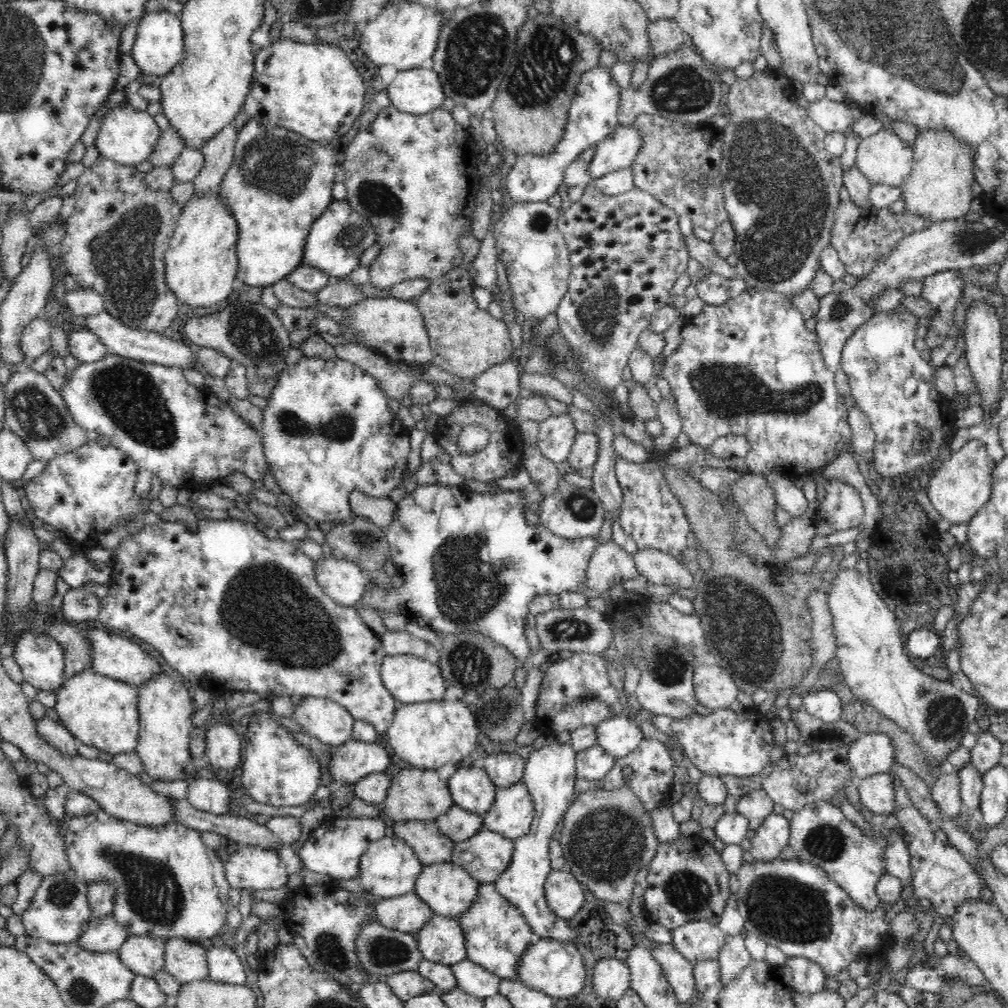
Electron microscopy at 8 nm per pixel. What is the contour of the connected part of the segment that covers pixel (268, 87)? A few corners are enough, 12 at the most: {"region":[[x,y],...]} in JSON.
{"region":[[324,42],[255,54],[243,109],[335,144],[364,111],[362,75]]}

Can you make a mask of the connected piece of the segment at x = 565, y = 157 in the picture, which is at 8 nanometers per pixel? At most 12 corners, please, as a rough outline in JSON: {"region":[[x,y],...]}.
{"region":[[610,68],[586,72],[554,153],[517,158],[507,201],[546,202],[619,126]]}

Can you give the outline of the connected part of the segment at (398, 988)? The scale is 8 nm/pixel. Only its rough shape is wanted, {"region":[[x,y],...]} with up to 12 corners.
{"region":[[417,970],[390,974],[385,981],[403,1001],[438,990]]}

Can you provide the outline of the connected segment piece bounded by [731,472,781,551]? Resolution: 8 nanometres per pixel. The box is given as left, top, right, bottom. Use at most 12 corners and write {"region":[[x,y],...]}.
{"region":[[744,472],[731,486],[749,525],[775,551],[781,528],[774,491],[761,474]]}

